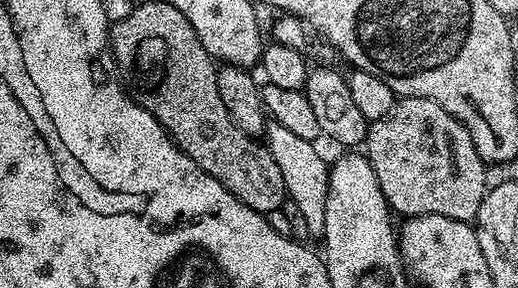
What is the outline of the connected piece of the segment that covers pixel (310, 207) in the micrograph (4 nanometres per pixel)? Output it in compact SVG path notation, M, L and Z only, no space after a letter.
M269 121L266 127L266 145L270 156L274 156L274 164L278 164L278 169L282 172L282 184L287 201L293 202L302 211L309 235L323 235L326 228L329 159L324 159L316 151L316 142L302 140L299 136L294 136L294 132L289 132L283 124L274 121Z

